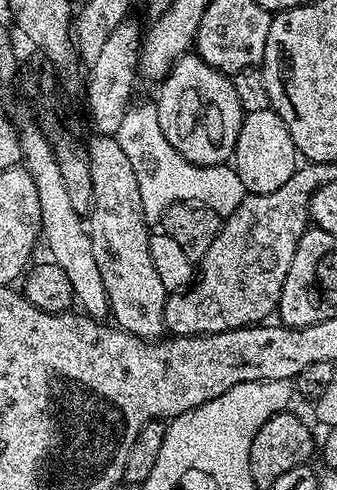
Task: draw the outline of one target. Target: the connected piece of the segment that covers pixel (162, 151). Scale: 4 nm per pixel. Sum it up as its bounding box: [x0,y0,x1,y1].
[114,105,216,224]

